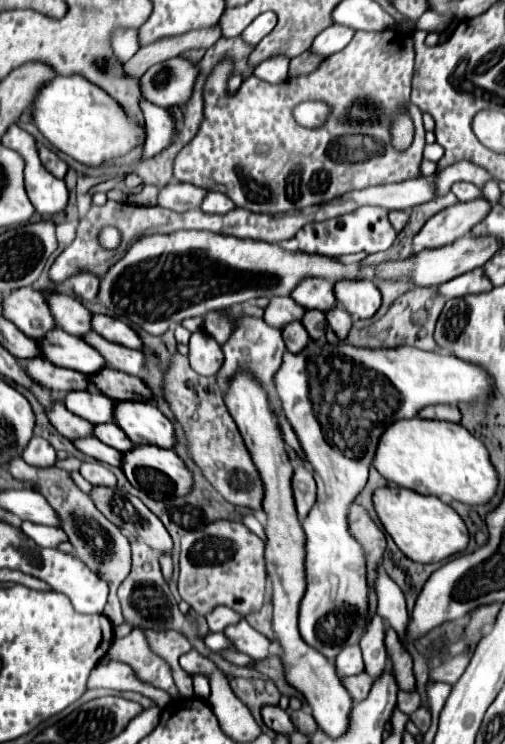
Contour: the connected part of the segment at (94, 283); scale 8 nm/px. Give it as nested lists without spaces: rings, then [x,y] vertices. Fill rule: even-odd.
[[[79,274],[77,278],[73,276],[71,278],[71,282],[73,282],[73,292],[75,292],[75,296],[79,298],[79,300],[95,300],[95,296],[97,296],[97,288],[99,288],[99,278],[97,276],[93,276],[93,274]]]

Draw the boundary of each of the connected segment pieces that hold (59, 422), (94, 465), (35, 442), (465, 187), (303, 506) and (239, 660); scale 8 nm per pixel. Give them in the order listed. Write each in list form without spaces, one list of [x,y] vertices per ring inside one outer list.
[[[55,404],[47,412],[47,416],[49,416],[51,424],[57,428],[57,432],[63,434],[69,440],[79,440],[79,438],[93,436],[93,424],[89,424],[87,420],[81,420],[79,416],[69,412],[63,404]]]
[[[97,460],[83,462],[81,468],[79,468],[79,472],[81,472],[81,476],[85,480],[89,480],[95,486],[115,486],[117,484],[115,474],[107,466],[103,466],[101,462],[97,462]]]
[[[33,436],[25,448],[25,452],[21,454],[21,458],[27,458],[27,464],[33,464],[33,466],[53,466],[55,464],[55,450],[53,446],[41,438],[41,436]]]
[[[457,182],[453,184],[453,194],[459,198],[459,202],[469,202],[481,196],[481,190],[469,182]]]
[[[299,464],[295,468],[293,496],[295,496],[295,506],[297,506],[299,520],[305,520],[305,516],[309,514],[309,510],[315,504],[315,480],[313,480],[311,470],[305,464]]]
[[[225,650],[225,652],[221,652],[221,656],[227,658],[229,662],[233,662],[233,664],[239,664],[239,666],[249,666],[253,662],[247,654],[241,654],[241,652],[235,652],[235,650]]]

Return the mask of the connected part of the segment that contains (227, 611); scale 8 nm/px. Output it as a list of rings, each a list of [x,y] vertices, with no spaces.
[[[225,606],[213,608],[205,618],[207,618],[207,624],[209,624],[211,632],[223,632],[225,626],[235,624],[237,620],[241,620],[241,616],[237,612],[233,612],[231,608],[225,608]]]

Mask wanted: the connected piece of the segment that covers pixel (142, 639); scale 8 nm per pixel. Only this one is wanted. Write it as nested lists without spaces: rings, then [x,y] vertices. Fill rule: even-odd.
[[[133,628],[127,636],[115,638],[109,648],[109,658],[129,664],[135,670],[139,680],[157,686],[157,688],[169,692],[171,696],[177,696],[171,668],[161,656],[157,656],[149,648],[145,632],[139,632]]]

